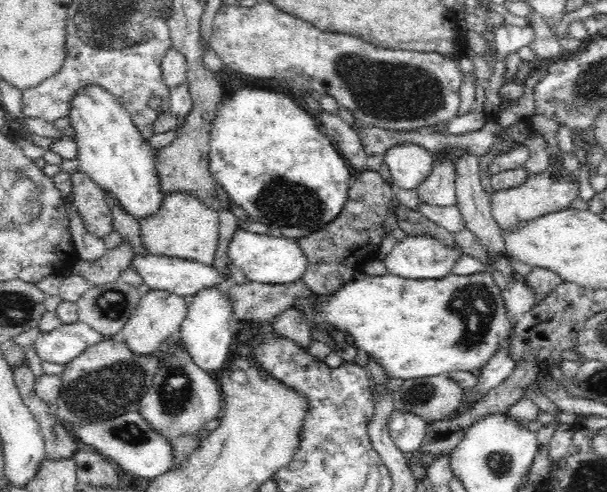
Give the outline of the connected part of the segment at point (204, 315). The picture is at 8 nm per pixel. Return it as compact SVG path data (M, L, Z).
M207 287L189 300L188 312L181 324L178 336L186 346L193 362L206 374L217 376L226 367L234 332L229 323L234 319L232 303L225 287Z

